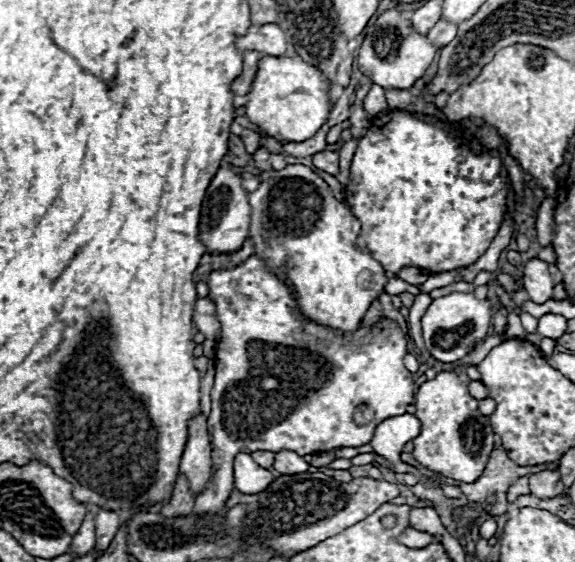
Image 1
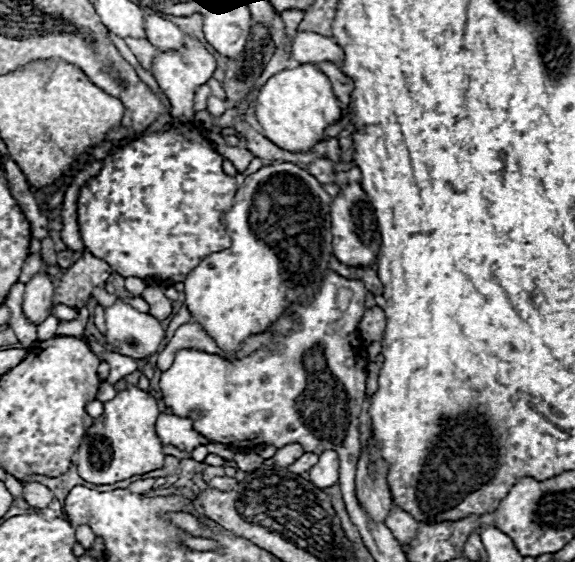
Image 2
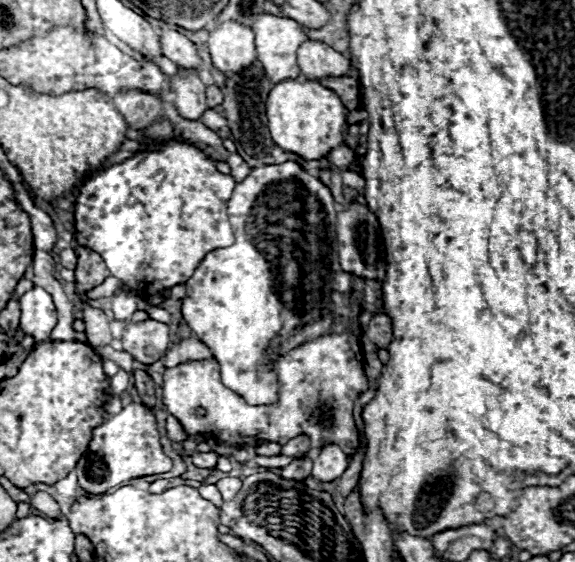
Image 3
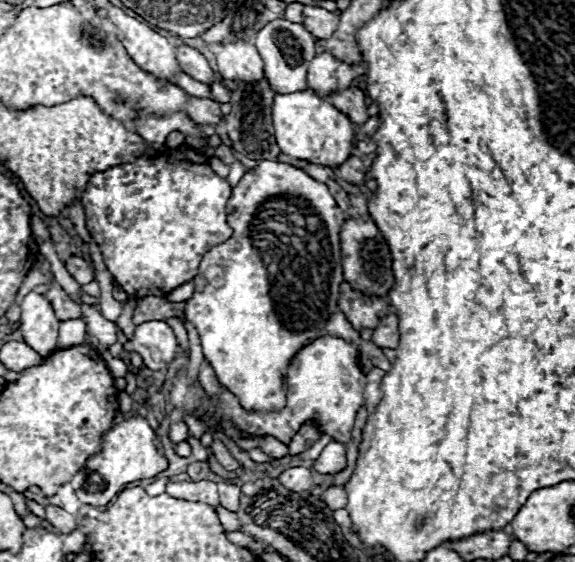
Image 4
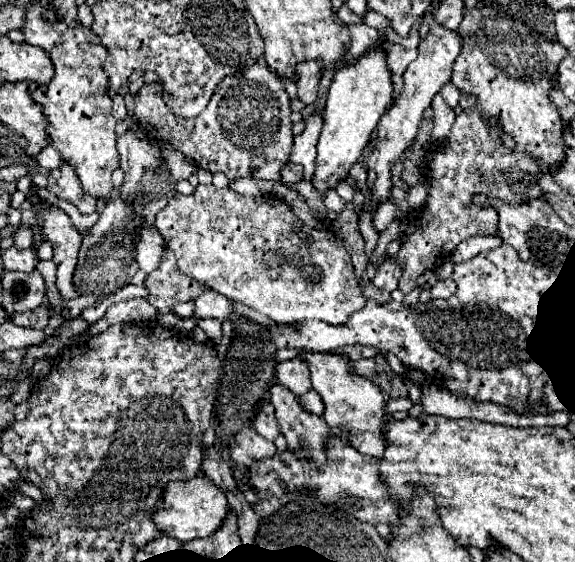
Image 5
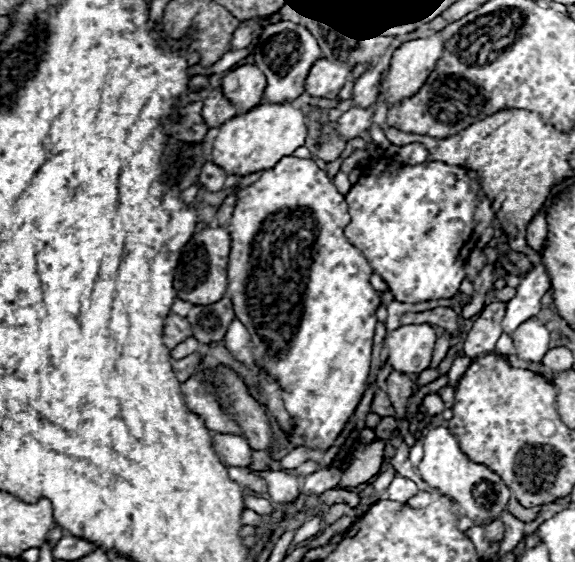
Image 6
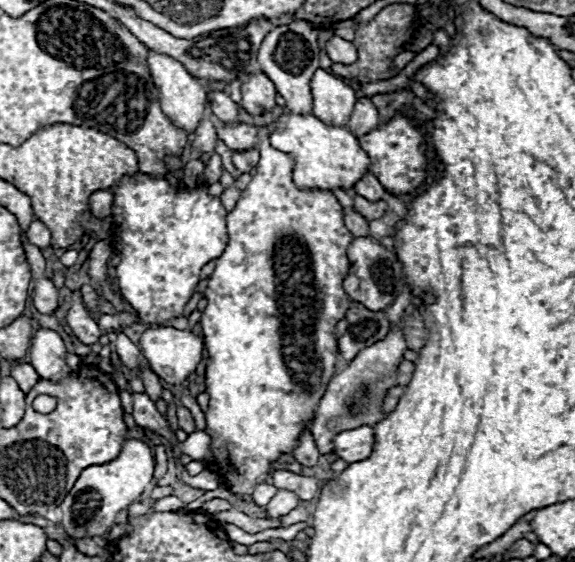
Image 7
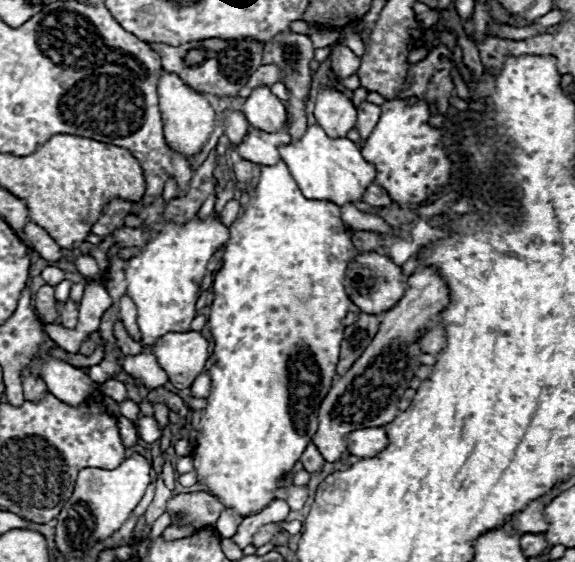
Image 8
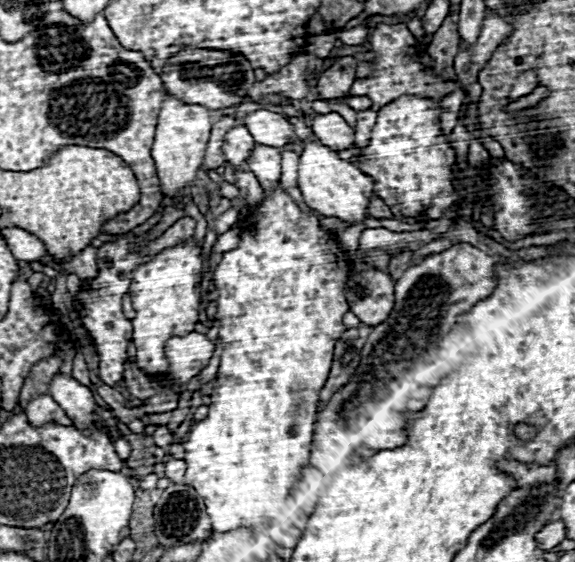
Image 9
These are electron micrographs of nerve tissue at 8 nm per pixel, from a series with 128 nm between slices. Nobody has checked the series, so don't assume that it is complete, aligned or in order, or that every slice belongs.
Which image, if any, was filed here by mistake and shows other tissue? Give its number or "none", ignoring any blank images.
5

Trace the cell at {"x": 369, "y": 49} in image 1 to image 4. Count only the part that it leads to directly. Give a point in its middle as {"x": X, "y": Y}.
{"x": 203, "y": 111}

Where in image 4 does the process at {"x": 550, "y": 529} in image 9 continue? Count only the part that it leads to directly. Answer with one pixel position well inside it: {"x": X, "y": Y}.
{"x": 492, "y": 545}

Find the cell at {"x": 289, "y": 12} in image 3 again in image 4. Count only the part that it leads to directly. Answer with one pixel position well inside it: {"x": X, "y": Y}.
{"x": 322, "y": 23}

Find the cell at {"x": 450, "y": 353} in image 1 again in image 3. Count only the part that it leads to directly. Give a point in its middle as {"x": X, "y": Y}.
{"x": 148, "y": 341}

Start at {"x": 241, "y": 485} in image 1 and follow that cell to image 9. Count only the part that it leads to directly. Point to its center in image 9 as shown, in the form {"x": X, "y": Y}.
{"x": 389, "y": 433}

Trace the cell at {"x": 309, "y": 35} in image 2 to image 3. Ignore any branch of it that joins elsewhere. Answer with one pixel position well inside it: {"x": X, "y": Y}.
{"x": 318, "y": 61}

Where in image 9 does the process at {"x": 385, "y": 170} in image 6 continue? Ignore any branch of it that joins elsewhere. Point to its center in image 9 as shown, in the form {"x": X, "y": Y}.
{"x": 166, "y": 289}

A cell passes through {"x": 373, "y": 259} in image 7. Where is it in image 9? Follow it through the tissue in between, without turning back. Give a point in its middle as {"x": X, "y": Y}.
{"x": 370, "y": 294}

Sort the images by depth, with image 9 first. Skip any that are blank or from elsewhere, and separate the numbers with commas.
9, 8, 7, 6, 4, 3, 2, 1

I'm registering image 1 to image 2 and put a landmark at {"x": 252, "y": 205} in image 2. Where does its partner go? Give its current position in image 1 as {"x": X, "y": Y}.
{"x": 322, "y": 205}

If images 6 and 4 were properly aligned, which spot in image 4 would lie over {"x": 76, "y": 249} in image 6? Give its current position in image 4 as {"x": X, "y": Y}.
{"x": 498, "y": 249}

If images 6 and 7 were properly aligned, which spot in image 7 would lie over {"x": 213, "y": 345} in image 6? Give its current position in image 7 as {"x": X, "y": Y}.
{"x": 361, "y": 345}

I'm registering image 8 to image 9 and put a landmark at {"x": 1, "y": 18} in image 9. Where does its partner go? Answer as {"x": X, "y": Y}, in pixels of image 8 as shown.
{"x": 6, "y": 14}

